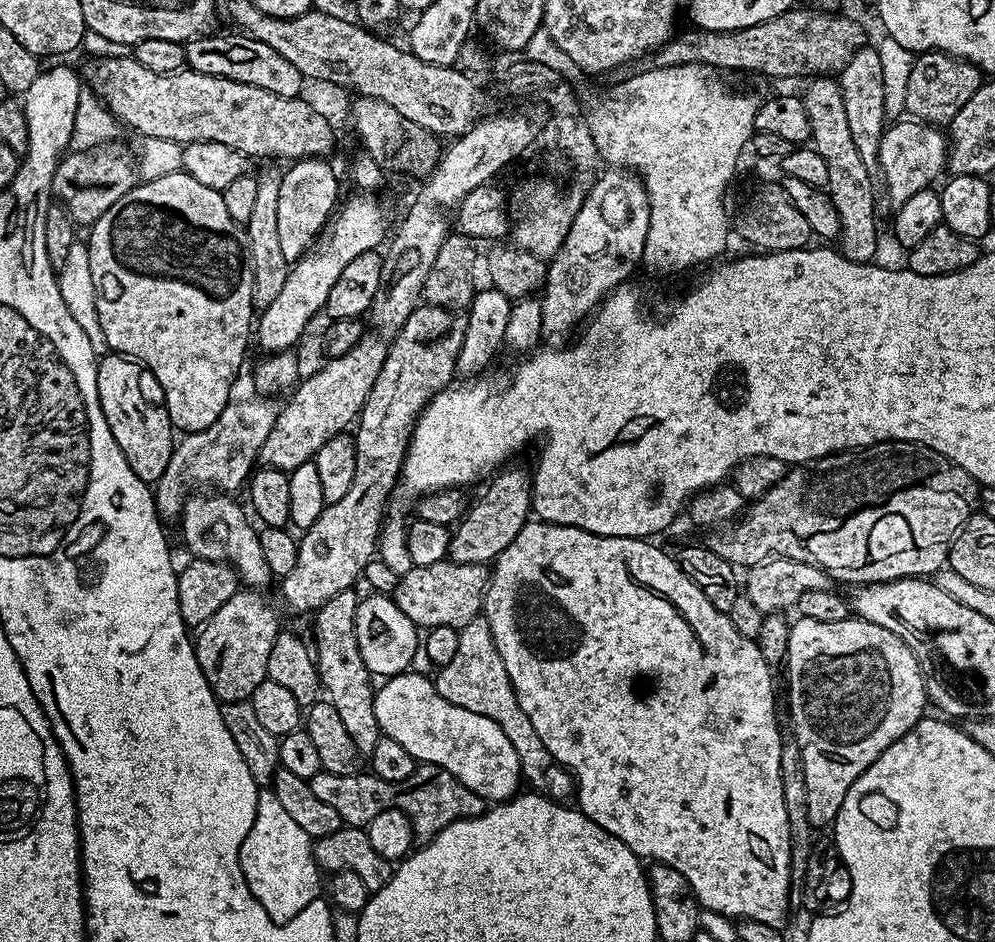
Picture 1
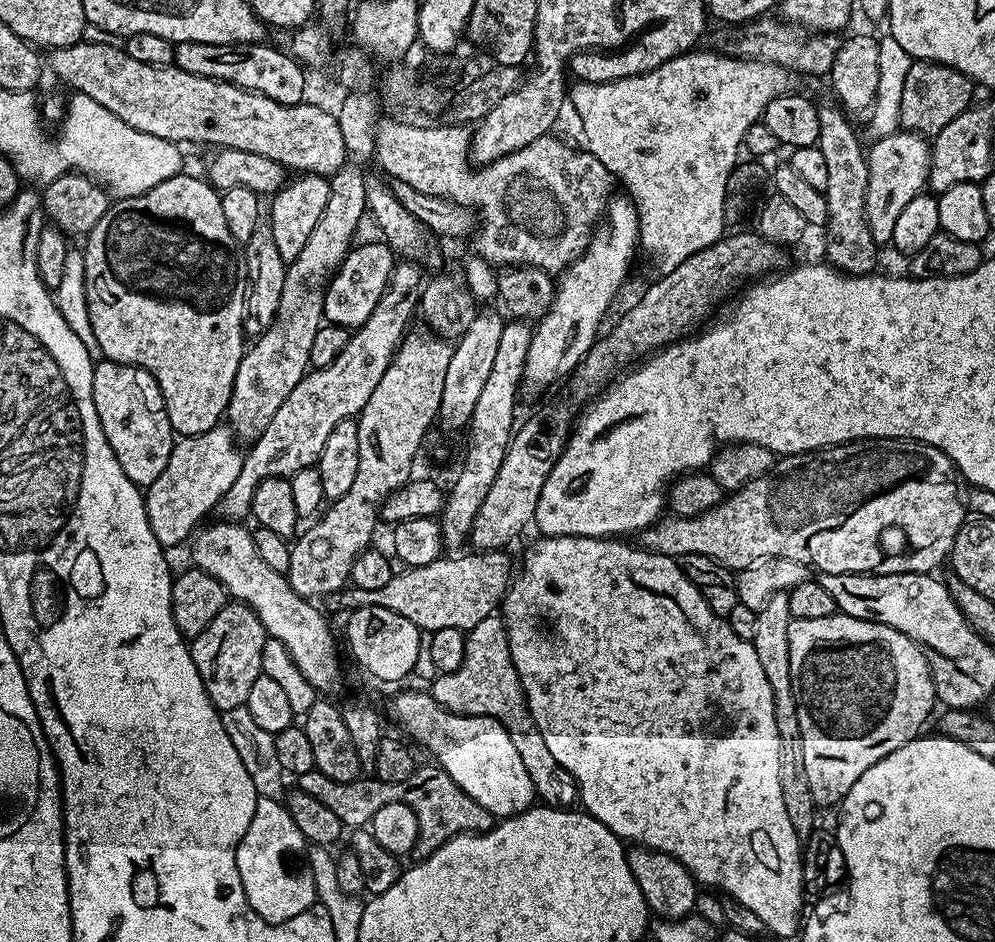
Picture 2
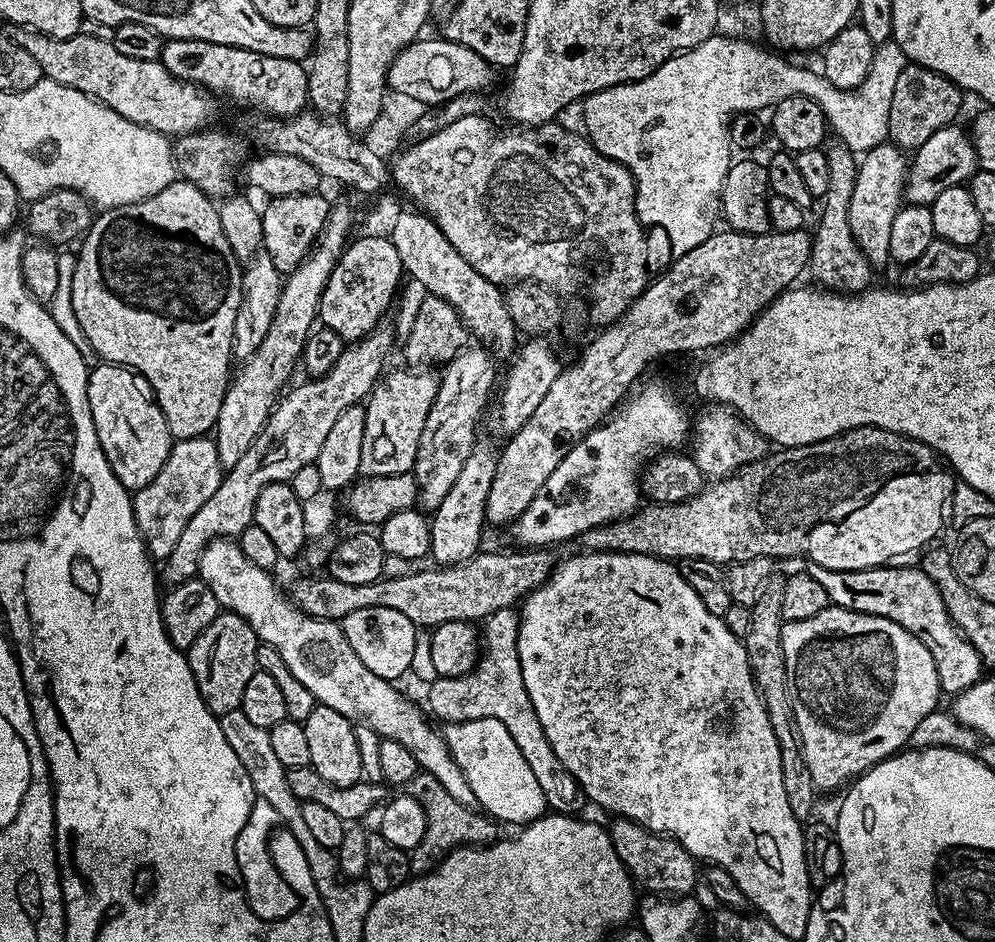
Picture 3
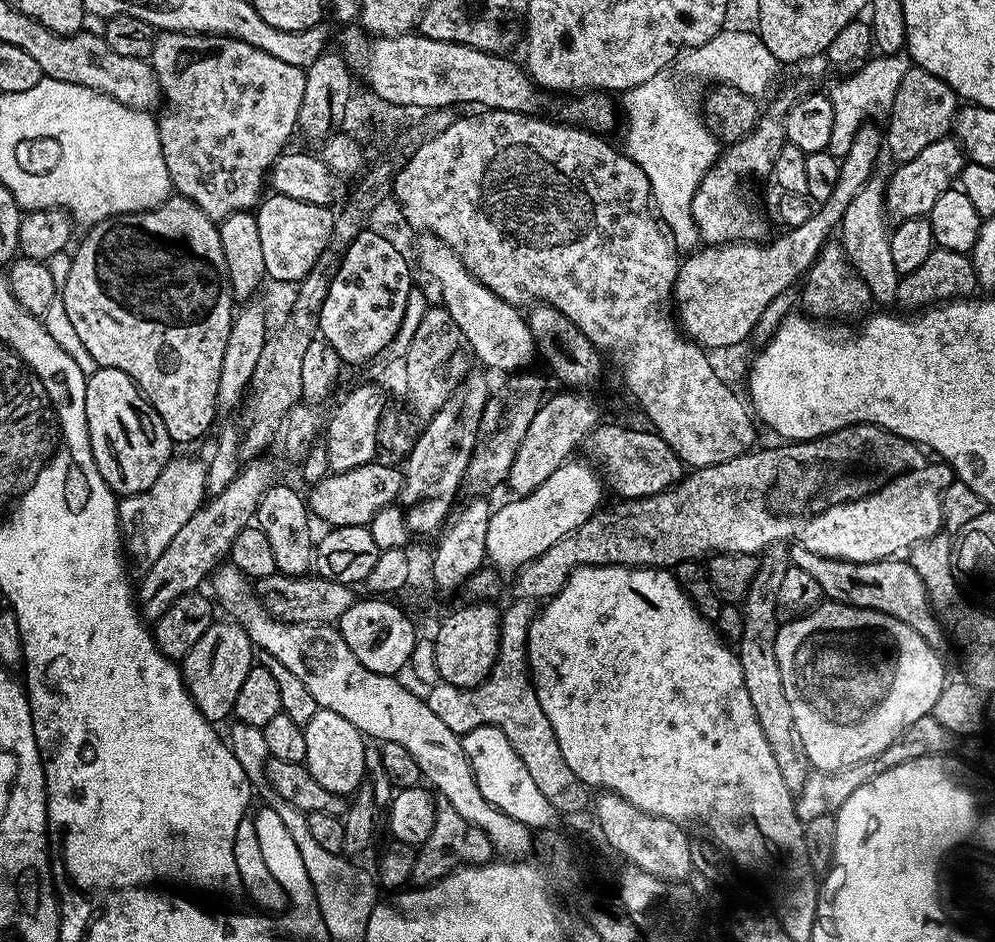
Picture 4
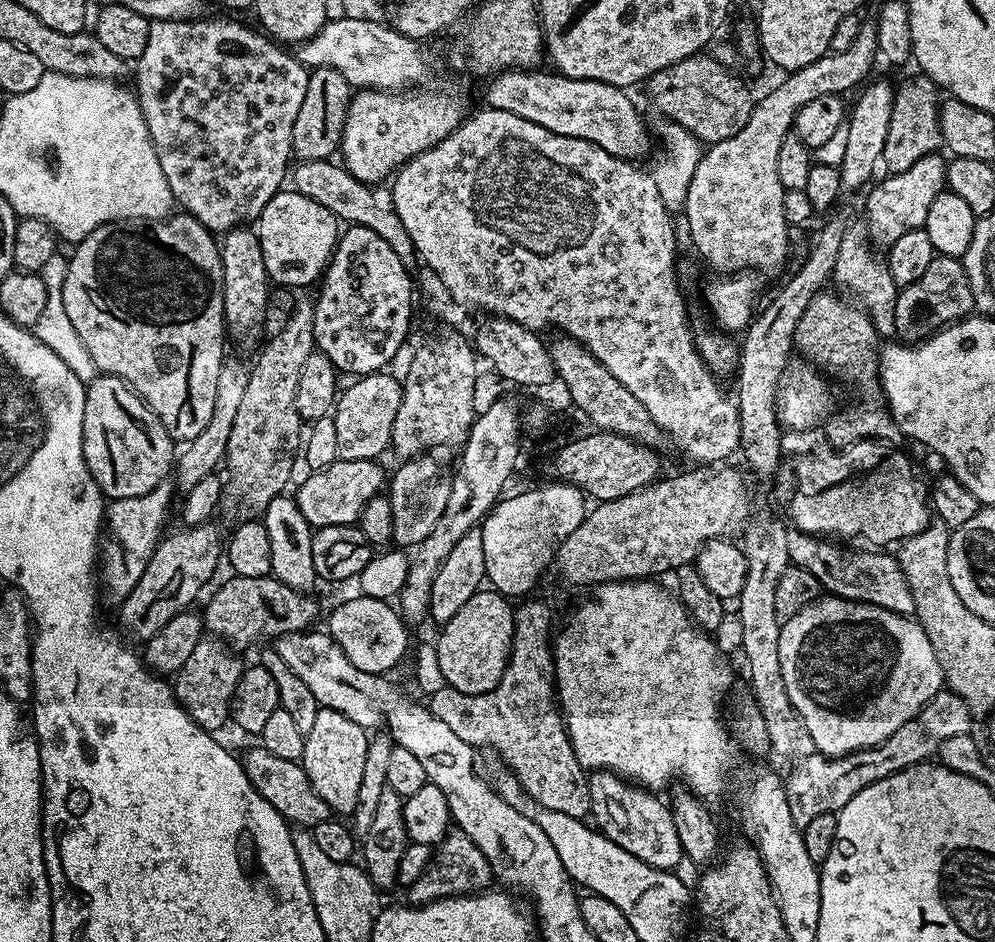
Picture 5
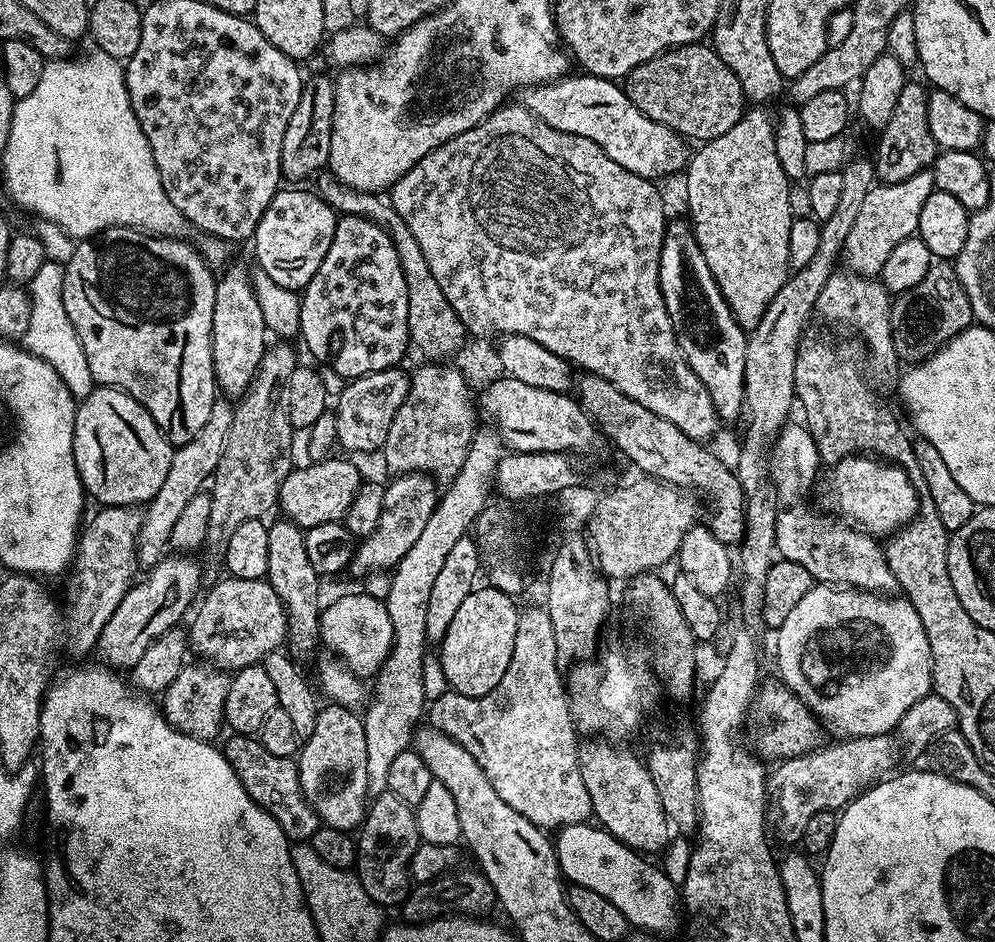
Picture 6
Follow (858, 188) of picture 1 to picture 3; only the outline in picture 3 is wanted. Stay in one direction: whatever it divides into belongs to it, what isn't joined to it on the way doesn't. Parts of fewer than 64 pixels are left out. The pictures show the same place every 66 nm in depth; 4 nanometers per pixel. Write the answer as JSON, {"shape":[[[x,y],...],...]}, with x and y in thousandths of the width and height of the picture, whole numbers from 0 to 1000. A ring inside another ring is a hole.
{"shape":[[[836,151],[831,154],[834,172],[834,202],[826,209],[828,222],[824,225],[824,235],[820,238],[820,246],[815,247],[816,269],[812,275],[812,289],[825,307],[834,310],[869,310],[877,305],[876,289],[878,281],[866,270],[862,257],[858,253],[858,244],[854,244],[854,210],[858,207],[858,197],[862,189],[862,166],[855,161],[849,153]]]}

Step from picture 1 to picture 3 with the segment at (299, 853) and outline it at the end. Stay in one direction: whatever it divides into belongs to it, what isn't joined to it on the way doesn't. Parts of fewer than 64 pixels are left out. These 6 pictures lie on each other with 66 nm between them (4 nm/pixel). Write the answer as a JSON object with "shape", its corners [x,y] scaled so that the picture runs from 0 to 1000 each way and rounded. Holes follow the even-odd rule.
{"shape":[[[259,847],[253,852],[247,877],[243,877],[237,891],[237,918],[241,925],[241,936],[245,941],[245,952],[249,954],[253,969],[264,977],[285,977],[296,970],[297,963],[302,960],[301,951],[295,949],[295,945],[291,945],[291,941],[287,941],[287,932],[283,932],[276,913],[273,912],[274,897],[271,893],[281,874],[279,860],[275,860],[271,851]]]}

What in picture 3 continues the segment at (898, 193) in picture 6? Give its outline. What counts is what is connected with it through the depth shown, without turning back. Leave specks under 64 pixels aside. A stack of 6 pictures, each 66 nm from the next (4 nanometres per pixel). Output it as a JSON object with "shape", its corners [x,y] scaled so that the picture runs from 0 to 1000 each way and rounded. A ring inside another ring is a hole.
{"shape":[[[958,130],[947,134],[947,138],[940,140],[939,146],[931,146],[931,151],[927,151],[927,155],[920,158],[909,194],[909,211],[912,215],[936,219],[943,206],[966,199],[983,182],[981,159],[977,154],[974,137],[964,136],[963,133],[964,131]]]}

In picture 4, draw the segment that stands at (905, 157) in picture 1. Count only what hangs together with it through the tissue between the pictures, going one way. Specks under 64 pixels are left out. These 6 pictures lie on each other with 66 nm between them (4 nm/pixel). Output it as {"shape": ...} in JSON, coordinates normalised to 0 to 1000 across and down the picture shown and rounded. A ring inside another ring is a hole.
{"shape":[[[875,189],[858,206],[858,214],[850,219],[850,227],[846,227],[846,236],[842,243],[842,257],[848,263],[850,274],[860,283],[860,289],[870,299],[877,320],[882,324],[901,323],[903,299],[906,289],[898,282],[898,274],[894,271],[894,234],[890,228],[890,213],[887,190]]]}

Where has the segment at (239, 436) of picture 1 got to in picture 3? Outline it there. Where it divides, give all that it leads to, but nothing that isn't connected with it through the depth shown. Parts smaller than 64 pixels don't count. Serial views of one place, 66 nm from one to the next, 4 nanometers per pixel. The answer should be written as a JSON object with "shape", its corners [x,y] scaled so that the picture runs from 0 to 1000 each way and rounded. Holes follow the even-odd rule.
{"shape":[[[197,463],[194,467],[177,467],[174,470],[155,512],[140,519],[133,529],[137,557],[154,596],[164,597],[169,593],[175,580],[179,580],[179,571],[183,571],[183,563],[187,563],[187,554],[199,546],[199,540],[206,533],[211,533],[215,520],[219,520],[225,510],[226,500],[221,494],[216,466]]]}

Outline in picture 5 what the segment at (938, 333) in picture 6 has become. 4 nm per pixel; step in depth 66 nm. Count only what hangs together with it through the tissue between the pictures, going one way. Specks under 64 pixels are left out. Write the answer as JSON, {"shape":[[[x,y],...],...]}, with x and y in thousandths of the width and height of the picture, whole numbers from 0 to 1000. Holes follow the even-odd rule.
{"shape":[[[943,270],[928,289],[927,295],[908,303],[902,309],[898,321],[899,356],[910,365],[924,365],[952,344],[978,334],[980,325],[979,308],[975,308],[975,295],[971,295],[968,275]]]}

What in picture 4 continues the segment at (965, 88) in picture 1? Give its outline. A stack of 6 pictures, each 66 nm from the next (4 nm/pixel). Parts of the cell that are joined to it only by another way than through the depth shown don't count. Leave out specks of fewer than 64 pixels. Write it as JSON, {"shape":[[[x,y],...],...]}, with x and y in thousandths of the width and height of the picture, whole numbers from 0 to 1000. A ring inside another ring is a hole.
{"shape":[[[920,70],[914,71],[911,83],[903,90],[896,105],[896,114],[891,116],[892,140],[887,141],[886,149],[890,161],[897,166],[901,174],[915,172],[922,163],[927,163],[935,151],[950,148],[958,139],[961,130],[963,103],[959,94],[947,83],[935,79]]]}

